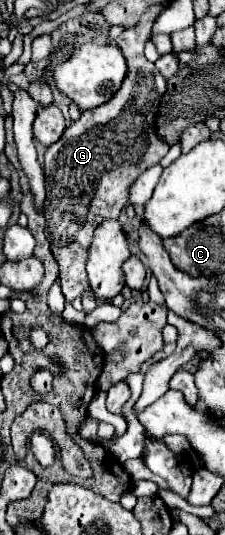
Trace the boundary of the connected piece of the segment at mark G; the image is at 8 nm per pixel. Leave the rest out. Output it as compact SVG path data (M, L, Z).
M144 16L134 28L124 30L116 42L122 48L128 60L128 76L122 82L122 88L108 100L106 104L84 110L80 120L70 122L58 142L50 144L44 154L44 176L46 176L46 202L44 202L44 216L46 216L46 234L50 238L50 248L54 258L60 266L61 289L88 288L86 276L86 260L88 248L92 244L92 232L102 220L118 218L120 210L128 204L130 188L138 180L138 176L148 170L150 166L158 164L164 154L170 150L170 144L162 140L156 132L156 112L166 94L166 78L158 72L158 68L146 60L144 44L150 38L150 30L154 24L154 16Z

